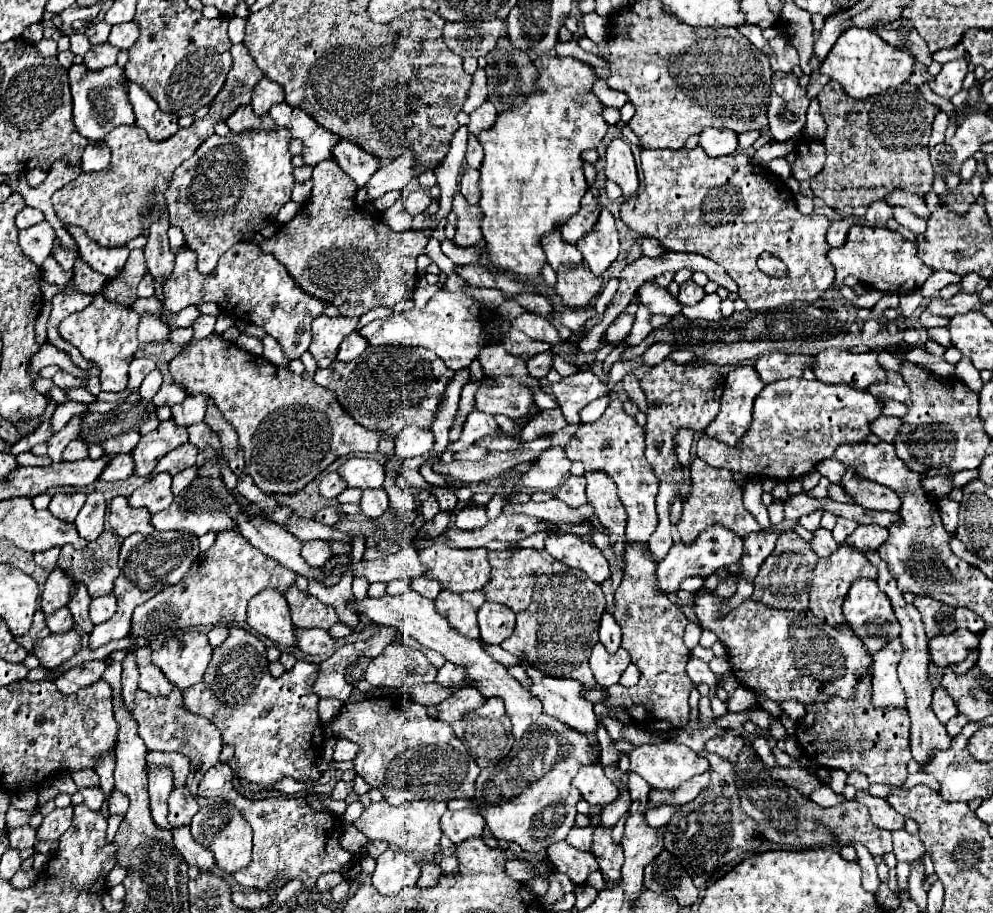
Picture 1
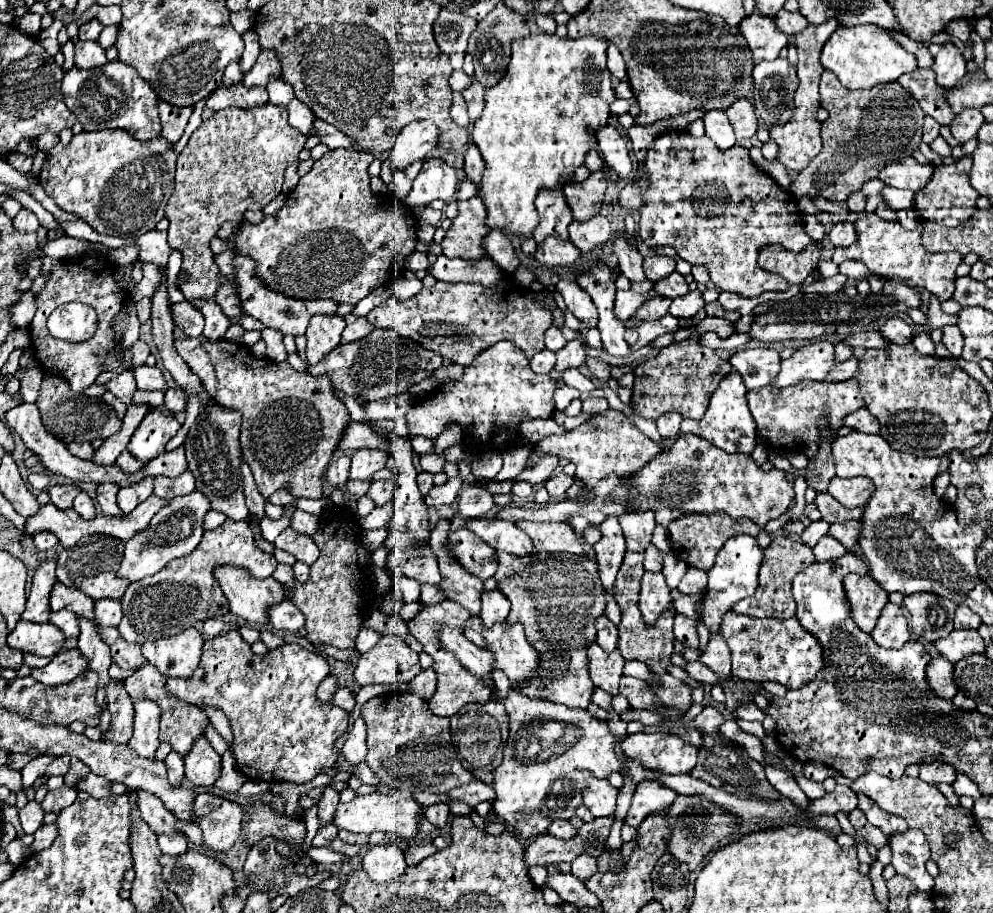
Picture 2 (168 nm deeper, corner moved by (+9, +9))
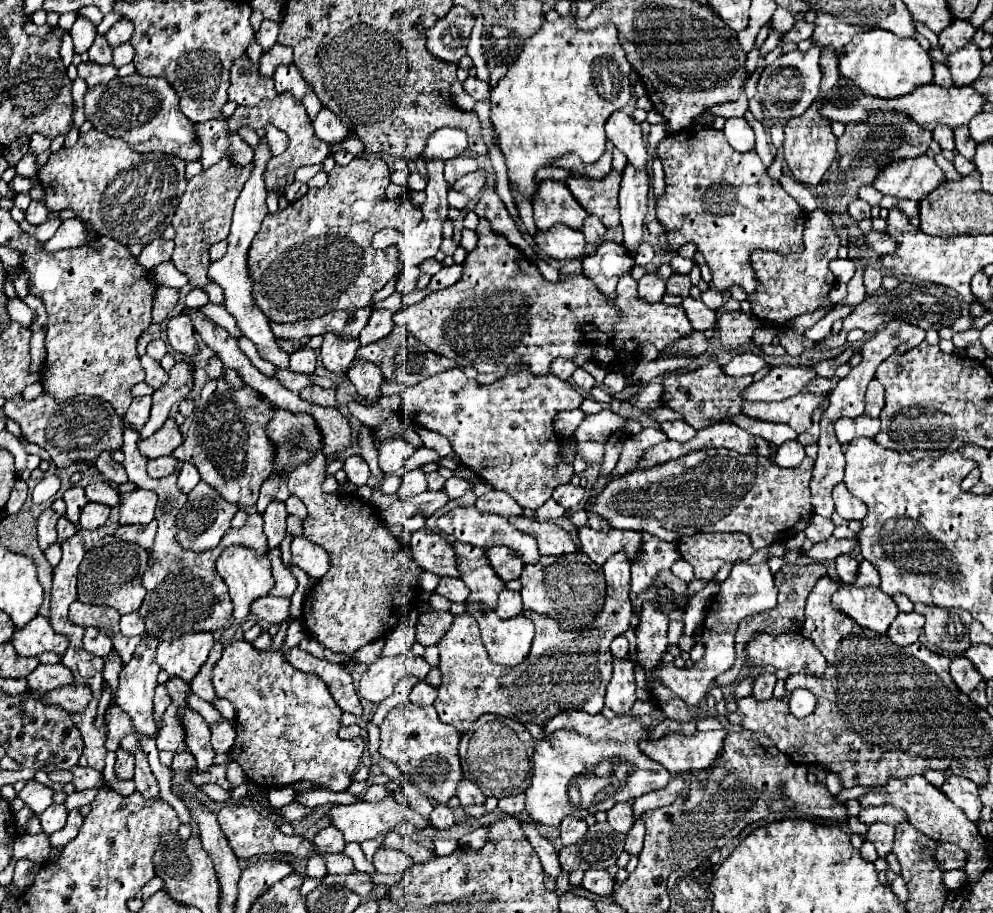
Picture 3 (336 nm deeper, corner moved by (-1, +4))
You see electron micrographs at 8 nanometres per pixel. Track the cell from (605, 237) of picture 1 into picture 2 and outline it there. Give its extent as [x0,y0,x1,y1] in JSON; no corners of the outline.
[568,215,612,253]

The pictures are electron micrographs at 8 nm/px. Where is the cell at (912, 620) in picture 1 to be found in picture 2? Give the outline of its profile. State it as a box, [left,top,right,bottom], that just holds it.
[920,761,956,785]

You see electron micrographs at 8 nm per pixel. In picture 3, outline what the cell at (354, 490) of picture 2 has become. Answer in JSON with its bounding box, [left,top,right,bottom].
[380,474,402,494]

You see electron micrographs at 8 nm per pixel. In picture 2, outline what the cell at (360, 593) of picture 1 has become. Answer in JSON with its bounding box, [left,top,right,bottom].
[368,481,396,505]

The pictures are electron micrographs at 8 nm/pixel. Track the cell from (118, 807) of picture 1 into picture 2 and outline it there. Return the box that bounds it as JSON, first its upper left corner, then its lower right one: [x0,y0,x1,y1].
[80,771,110,799]

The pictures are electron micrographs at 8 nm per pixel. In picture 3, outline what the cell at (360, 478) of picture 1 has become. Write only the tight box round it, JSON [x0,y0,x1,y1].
[378,440,414,476]

